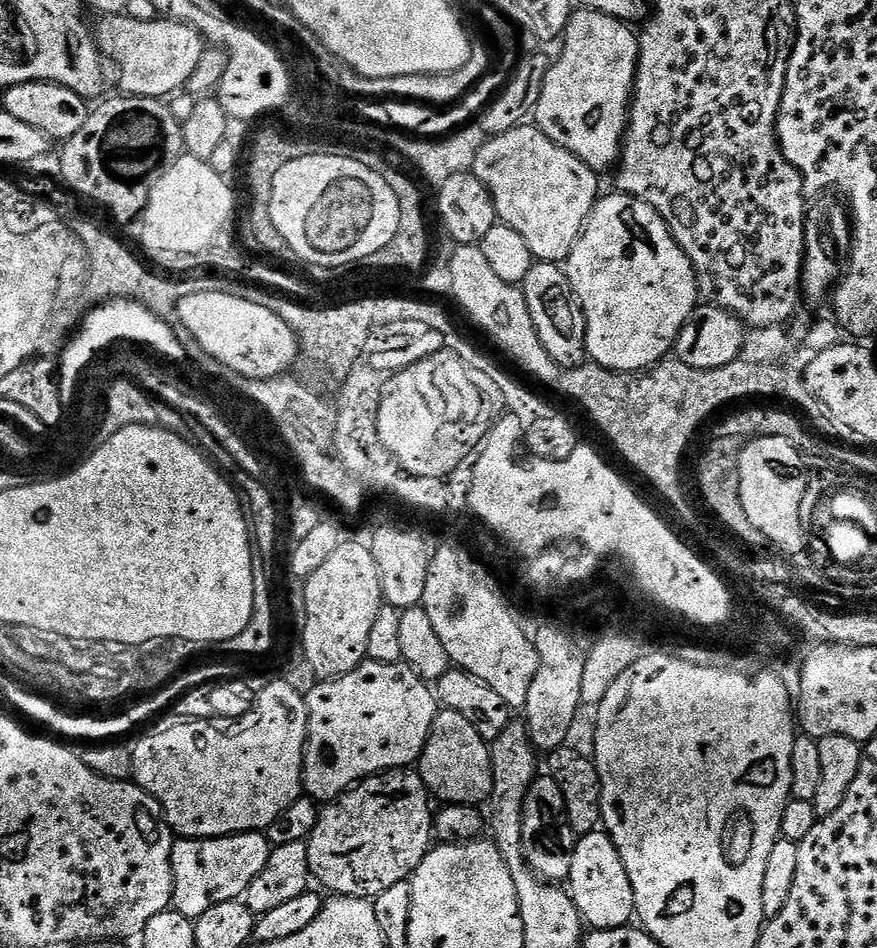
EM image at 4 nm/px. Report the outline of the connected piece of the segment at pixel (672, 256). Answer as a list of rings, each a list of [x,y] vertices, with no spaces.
[[[604,194],[597,199],[596,205],[592,208],[592,213],[588,216],[588,223],[584,225],[584,232],[580,235],[580,240],[574,246],[572,253],[568,255],[566,271],[570,286],[580,300],[580,305],[584,311],[586,346],[588,347],[591,363],[601,364],[604,368],[609,368],[615,372],[640,374],[651,368],[652,365],[660,363],[675,349],[678,334],[684,329],[686,322],[698,307],[700,291],[696,285],[696,271],[690,262],[690,258],[686,258],[682,246],[678,246],[678,242],[672,237],[672,232],[668,228],[668,223],[660,217],[658,210],[654,210],[654,206],[650,206],[644,200],[639,200],[633,196],[623,194],[611,195],[607,196],[607,194]]]

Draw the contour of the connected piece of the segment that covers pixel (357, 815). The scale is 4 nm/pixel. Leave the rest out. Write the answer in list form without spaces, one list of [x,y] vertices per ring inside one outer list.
[[[411,767],[378,772],[349,788],[321,811],[318,826],[314,826],[306,841],[312,880],[320,883],[321,889],[329,888],[329,893],[363,900],[375,898],[382,890],[390,890],[390,886],[403,880],[411,881],[434,844],[434,807],[431,803],[424,780],[419,771]]]

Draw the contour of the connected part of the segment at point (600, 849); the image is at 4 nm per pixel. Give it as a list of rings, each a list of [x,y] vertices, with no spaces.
[[[607,831],[587,832],[585,836],[577,839],[570,862],[566,891],[574,906],[578,906],[578,914],[589,929],[627,928],[636,916],[634,886],[630,886],[630,874],[626,874],[626,866],[622,866],[622,854],[618,854]]]

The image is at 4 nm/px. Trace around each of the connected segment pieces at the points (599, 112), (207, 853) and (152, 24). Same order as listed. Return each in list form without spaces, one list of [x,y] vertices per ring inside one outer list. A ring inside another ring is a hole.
[[[580,8],[573,11],[572,17],[568,20],[568,29],[564,31],[562,37],[564,49],[561,50],[560,57],[557,60],[555,57],[551,61],[548,73],[546,74],[546,82],[542,86],[542,98],[538,98],[538,106],[534,113],[535,127],[544,131],[558,146],[562,146],[574,153],[583,164],[590,166],[592,171],[597,174],[604,174],[607,168],[612,170],[617,167],[624,143],[624,133],[628,126],[628,109],[632,107],[632,89],[636,86],[636,67],[640,57],[640,41],[637,33],[635,31],[632,33],[628,28],[631,27],[625,21],[616,20],[612,16],[607,16],[601,12],[591,12],[589,8]]]
[[[263,831],[177,839],[172,846],[171,907],[195,922],[202,914],[206,914],[206,910],[210,910],[210,906],[241,899],[250,882],[262,874],[269,851],[268,838]]]
[[[127,14],[109,15],[104,22],[102,50],[111,63],[112,60],[116,63],[116,68],[120,71],[119,91],[125,96],[171,97],[188,85],[194,70],[198,70],[198,62],[202,62],[206,41],[201,36],[200,29],[193,28],[191,24],[183,24],[181,20],[169,20],[167,18],[139,21]]]

